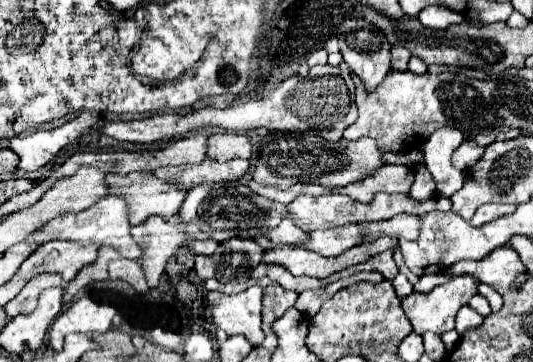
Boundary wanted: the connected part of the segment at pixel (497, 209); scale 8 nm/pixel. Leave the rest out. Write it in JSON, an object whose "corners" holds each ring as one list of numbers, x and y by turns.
{"corners":[[486,204,486,206,480,206,474,214,474,218,470,220,472,226,482,226,486,222,492,222,504,214,510,214,514,212,516,206,514,204]]}

